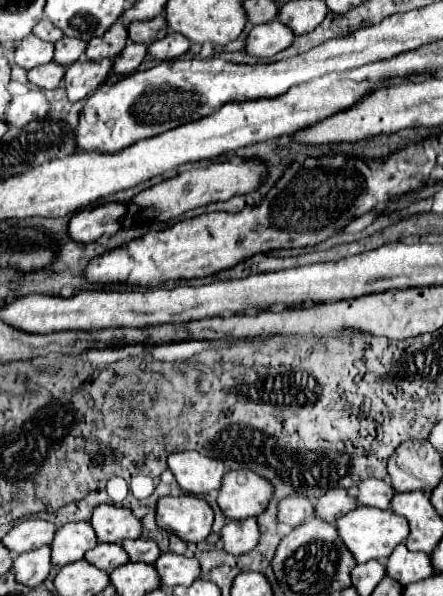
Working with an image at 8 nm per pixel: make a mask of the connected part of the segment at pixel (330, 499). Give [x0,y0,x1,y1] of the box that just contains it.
[316,488,358,524]

